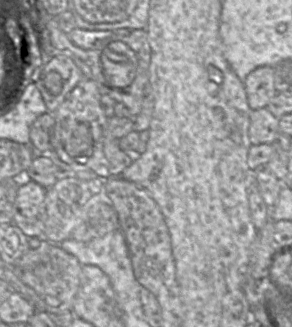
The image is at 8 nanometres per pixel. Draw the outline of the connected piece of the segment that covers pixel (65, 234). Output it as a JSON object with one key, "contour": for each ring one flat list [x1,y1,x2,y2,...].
{"contour":[[69,174,48,188,45,198,46,220,43,239,53,244,70,239,72,231,83,222,90,207,99,202,111,204,106,194,106,179,100,177,86,181]]}

